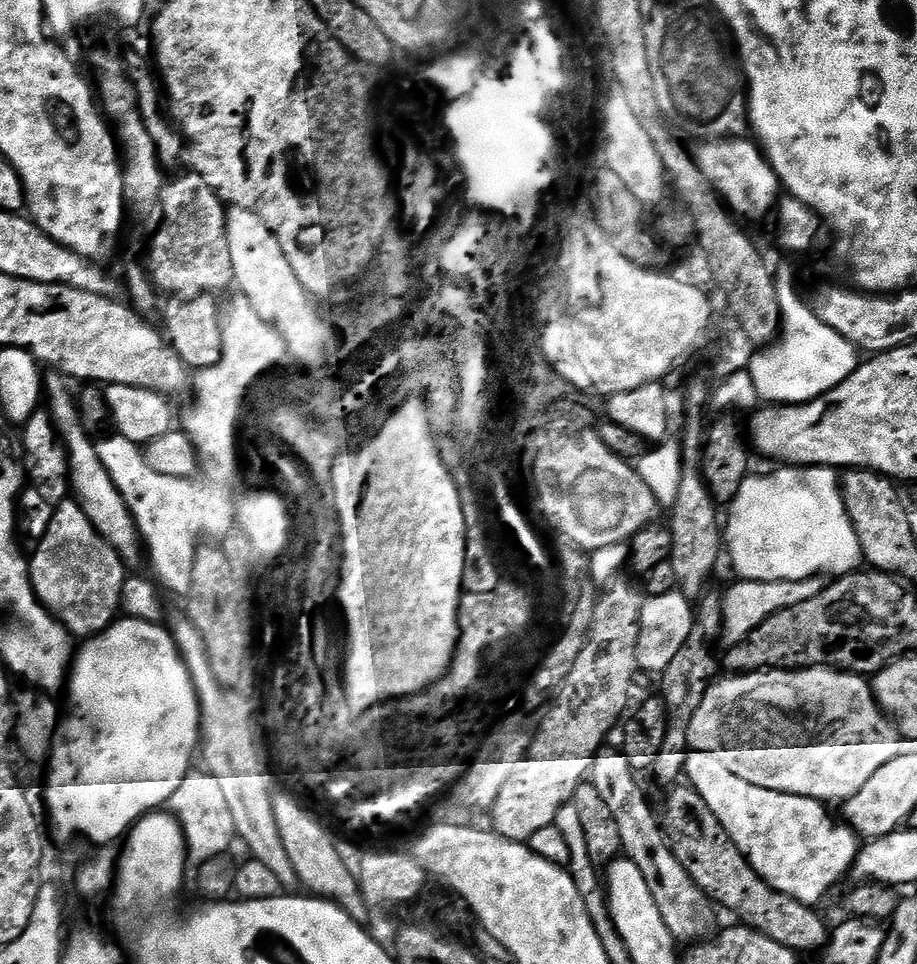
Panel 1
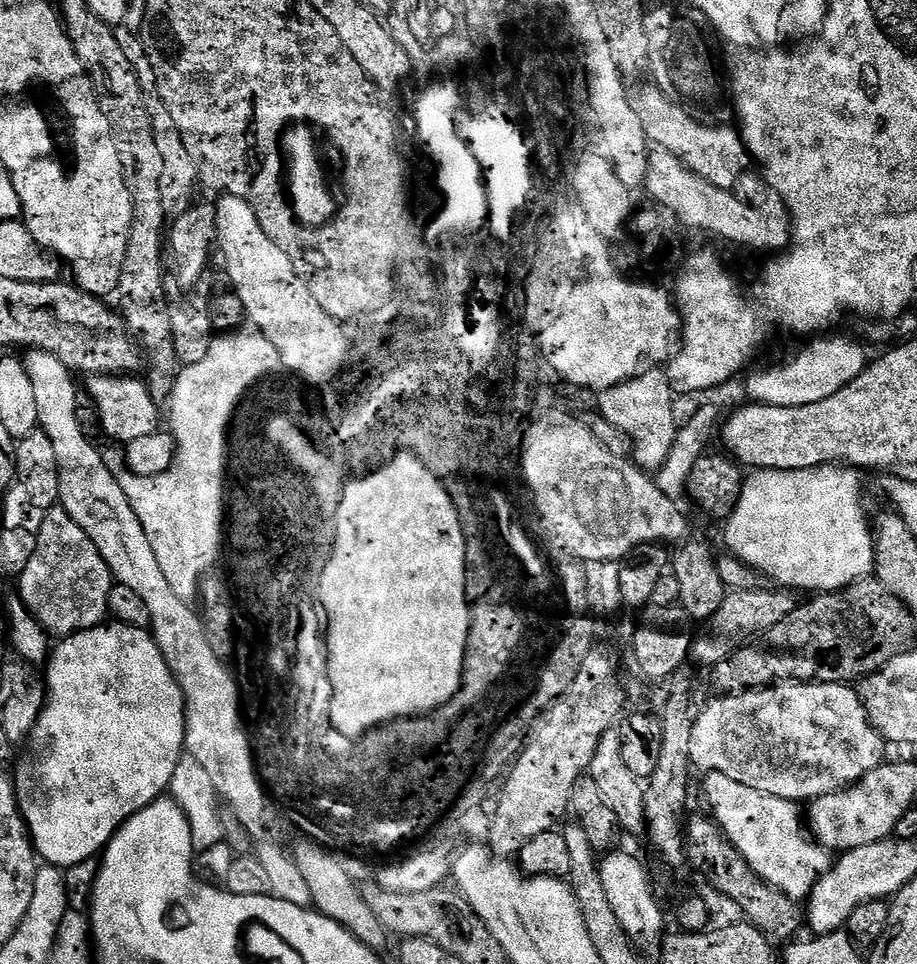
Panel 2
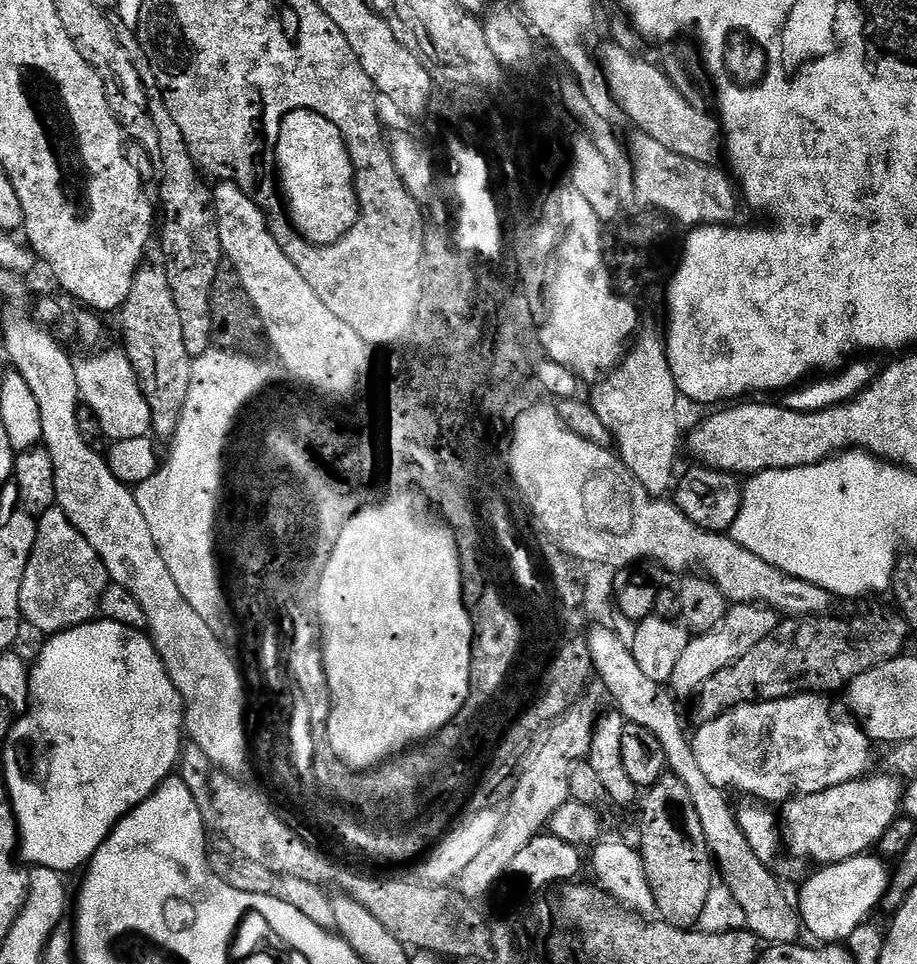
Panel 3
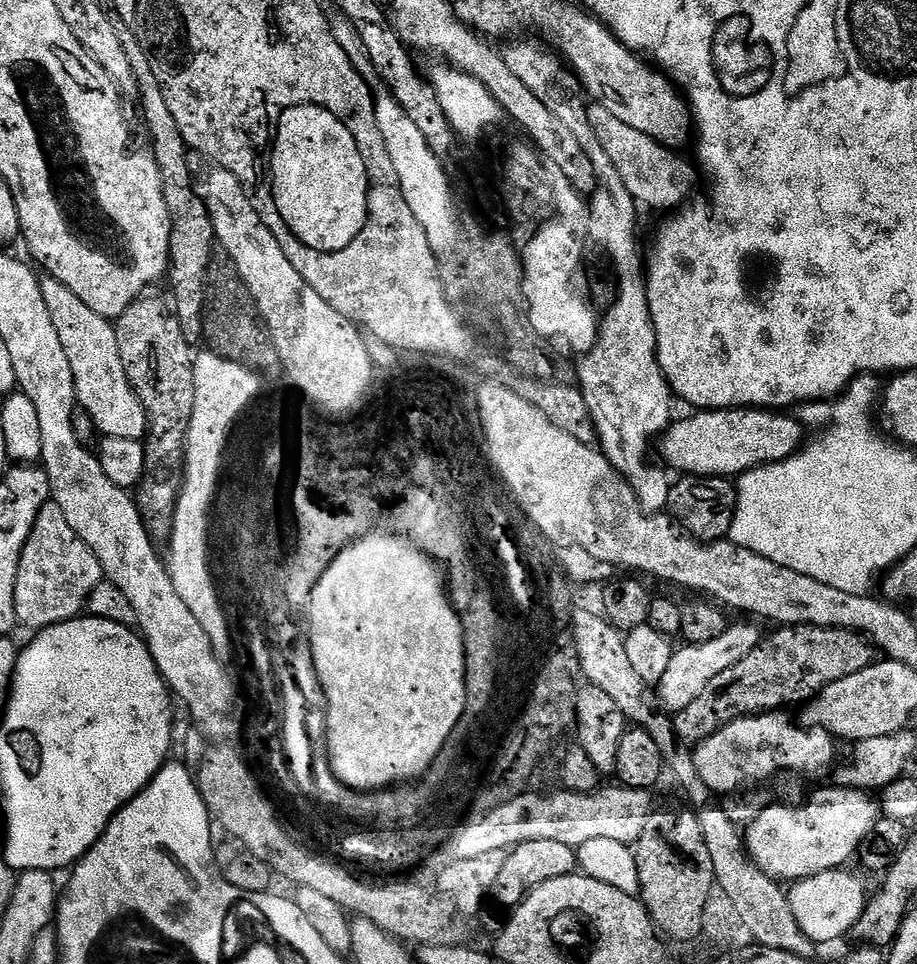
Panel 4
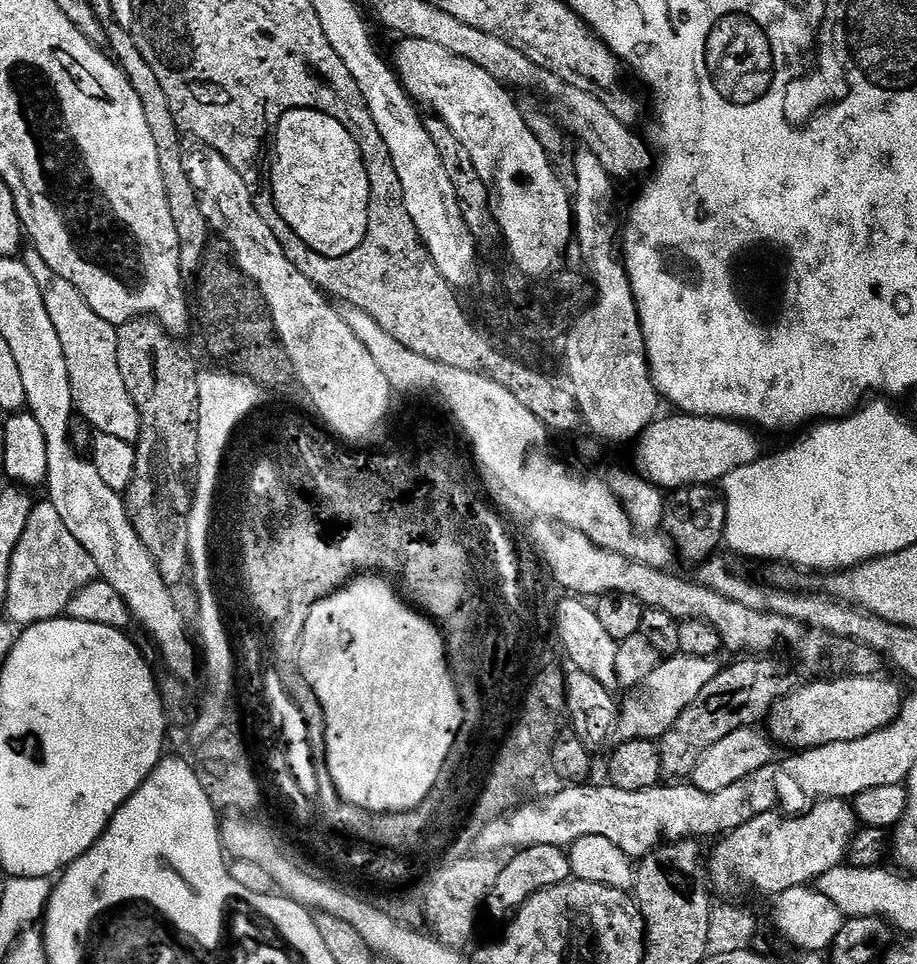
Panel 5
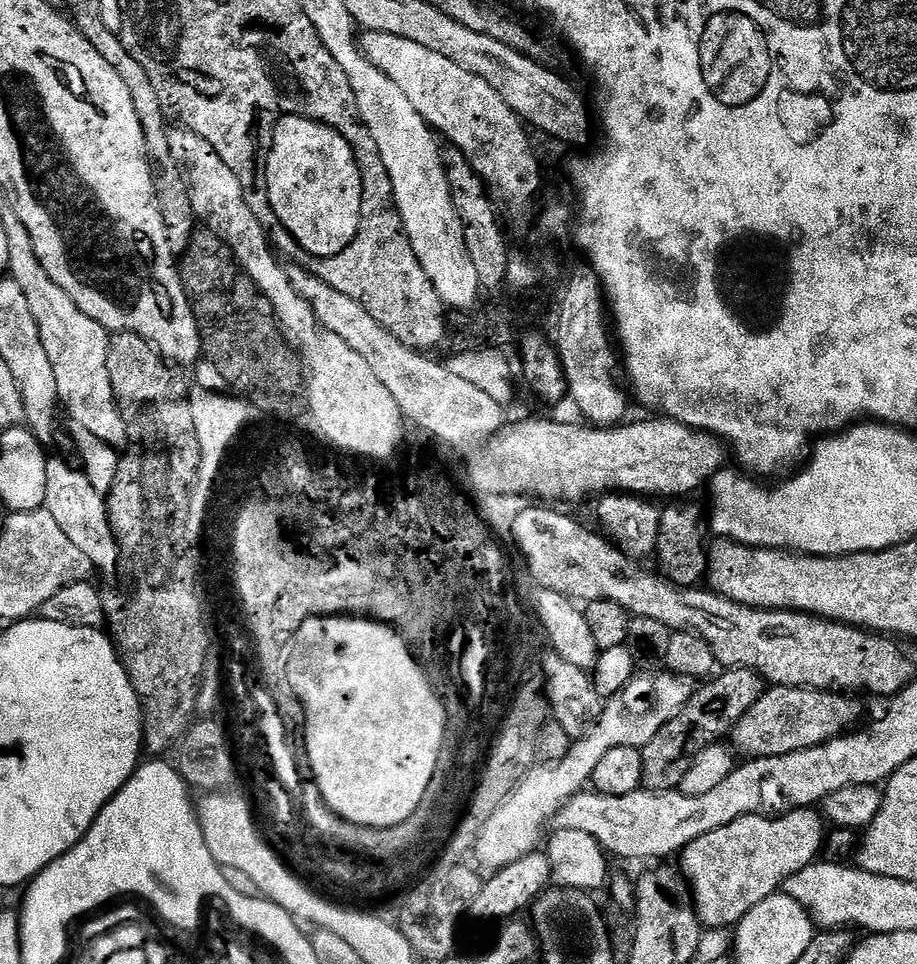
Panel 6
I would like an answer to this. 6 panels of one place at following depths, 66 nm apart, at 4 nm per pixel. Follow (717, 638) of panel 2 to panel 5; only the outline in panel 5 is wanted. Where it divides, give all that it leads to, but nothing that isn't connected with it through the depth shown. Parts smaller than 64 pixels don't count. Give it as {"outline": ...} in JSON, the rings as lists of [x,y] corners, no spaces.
{"outline":[[[675,654],[661,661],[649,677],[644,678],[640,684],[636,684],[628,694],[628,698],[621,701],[618,715],[616,731],[617,737],[623,740],[659,740],[668,732],[670,726],[677,721],[682,710],[690,706],[698,694],[702,692],[706,683],[712,681],[720,672],[722,664],[718,662],[717,657],[711,656],[686,656]]]}

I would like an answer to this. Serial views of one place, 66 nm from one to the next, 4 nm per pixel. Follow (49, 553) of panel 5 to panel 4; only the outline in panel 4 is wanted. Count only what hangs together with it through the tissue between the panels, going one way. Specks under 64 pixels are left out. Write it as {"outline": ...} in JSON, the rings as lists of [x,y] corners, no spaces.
{"outline":[[[49,502],[42,506],[18,562],[18,583],[14,585],[17,621],[23,627],[25,624],[31,630],[39,630],[77,619],[85,611],[88,595],[104,579],[94,550],[74,534],[66,514],[62,514],[62,506]]]}

